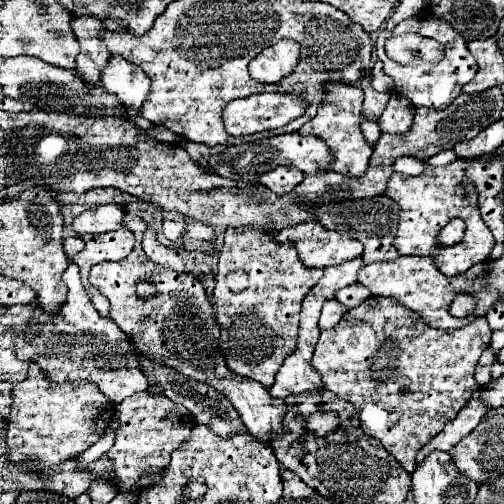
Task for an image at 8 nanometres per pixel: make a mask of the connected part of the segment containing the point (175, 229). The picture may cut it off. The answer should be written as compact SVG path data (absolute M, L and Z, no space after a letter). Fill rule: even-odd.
M164 221L162 232L167 239L178 243L186 233L186 223L184 221Z

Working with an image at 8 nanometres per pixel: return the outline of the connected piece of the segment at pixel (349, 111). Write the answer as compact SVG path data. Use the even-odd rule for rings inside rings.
M332 83L332 87L328 87L328 91L324 93L324 103L316 113L316 117L300 127L298 131L300 135L316 135L328 145L334 157L332 167L328 167L330 171L336 171L348 177L360 177L366 173L366 167L374 149L366 143L360 131L360 113L362 113L362 89L344 87L344 83Z

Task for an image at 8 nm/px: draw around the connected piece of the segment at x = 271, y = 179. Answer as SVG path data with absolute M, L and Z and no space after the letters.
M276 167L274 171L268 171L262 175L260 183L270 187L276 195L286 195L294 191L296 185L300 185L304 179L304 173L296 167Z

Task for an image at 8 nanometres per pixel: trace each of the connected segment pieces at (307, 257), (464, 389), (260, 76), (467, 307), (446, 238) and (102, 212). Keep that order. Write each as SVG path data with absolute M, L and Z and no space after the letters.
M316 221L298 223L292 227L284 227L276 233L276 241L292 241L298 249L298 255L306 267L328 267L340 265L362 255L362 243L340 235L336 231L328 231L320 227Z
M370 297L362 305L348 309L336 327L320 333L312 367L320 373L324 389L330 389L354 405L362 431L370 437L376 437L384 449L408 473L412 473L416 469L416 453L458 415L458 411L478 389L478 383L474 381L474 367L484 347L490 345L490 335L492 329L488 327L486 317L474 319L462 329L444 331L428 327L420 315L400 307L396 299Z
M281 39L250 61L250 75L260 83L280 83L292 73L299 60L299 44L292 39Z
M458 295L458 299L456 299L454 305L452 305L452 315L464 317L464 315L468 315L472 309L474 309L474 297L470 297L470 295Z
M452 219L444 229L442 229L442 233L440 233L440 237L438 237L438 241L440 241L440 245L454 245L454 243L458 243L460 239L462 239L462 235L464 235L464 223L460 221L460 219Z
M104 205L104 207L88 209L88 211L80 213L74 219L72 229L76 233L108 233L108 231L120 229L122 217L124 217L124 211L120 207Z

